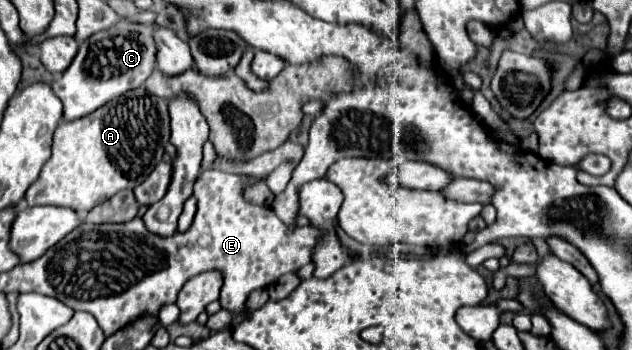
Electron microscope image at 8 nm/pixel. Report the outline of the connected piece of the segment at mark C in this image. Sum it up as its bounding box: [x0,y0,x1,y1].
[52,20,158,120]

